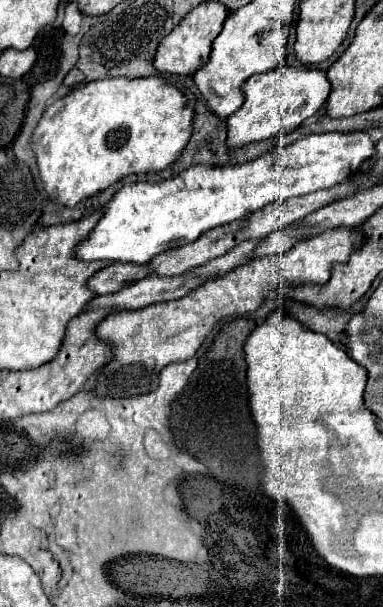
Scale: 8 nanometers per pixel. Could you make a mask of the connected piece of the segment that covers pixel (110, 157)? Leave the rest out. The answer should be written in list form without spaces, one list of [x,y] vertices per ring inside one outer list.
[[[161,76],[147,78],[107,78],[87,82],[53,102],[41,116],[33,132],[33,152],[47,194],[55,194],[55,204],[73,208],[85,198],[99,194],[129,174],[159,172],[181,156],[193,132],[195,98],[187,98],[175,84]]]

